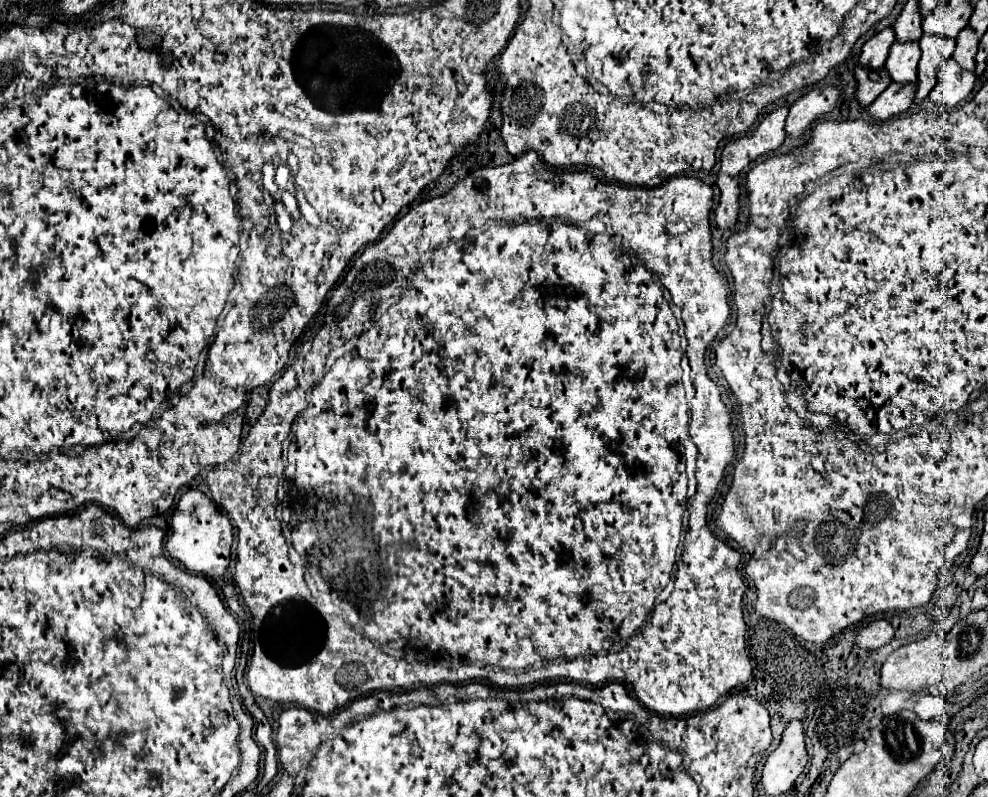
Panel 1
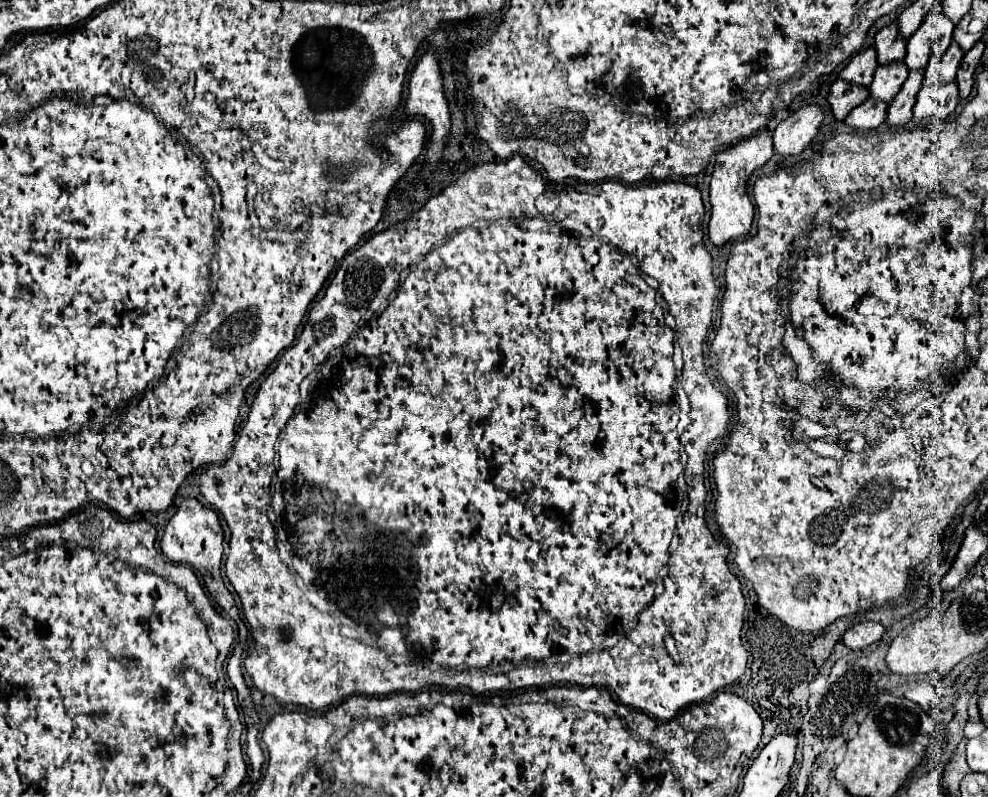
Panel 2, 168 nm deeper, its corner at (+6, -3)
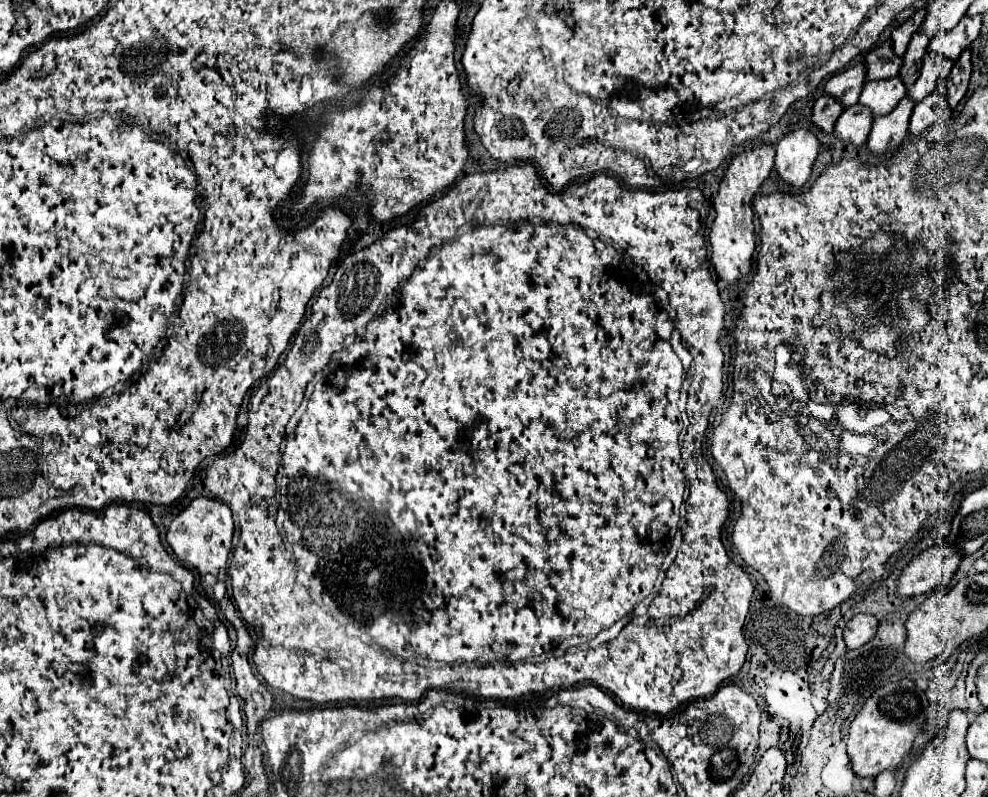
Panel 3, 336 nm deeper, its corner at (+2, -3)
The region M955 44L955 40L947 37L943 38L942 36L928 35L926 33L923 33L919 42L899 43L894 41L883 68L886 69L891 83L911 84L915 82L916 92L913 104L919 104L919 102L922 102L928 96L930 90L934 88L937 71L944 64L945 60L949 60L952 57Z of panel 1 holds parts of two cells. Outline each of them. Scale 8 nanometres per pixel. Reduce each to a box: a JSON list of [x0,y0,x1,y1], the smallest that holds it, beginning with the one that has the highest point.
[[913,33,956,104],[883,41,921,83]]

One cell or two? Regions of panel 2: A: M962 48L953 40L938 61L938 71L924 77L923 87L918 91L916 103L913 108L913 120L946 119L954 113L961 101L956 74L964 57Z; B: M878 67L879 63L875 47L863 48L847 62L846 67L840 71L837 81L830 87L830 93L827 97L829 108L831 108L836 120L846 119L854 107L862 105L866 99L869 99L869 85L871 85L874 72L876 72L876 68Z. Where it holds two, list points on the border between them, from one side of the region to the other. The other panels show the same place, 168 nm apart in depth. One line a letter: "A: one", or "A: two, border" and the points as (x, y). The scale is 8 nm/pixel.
A: two, border (955, 80), (939, 83), (923, 85)
B: two, border (839, 78), (854, 82), (868, 87)

